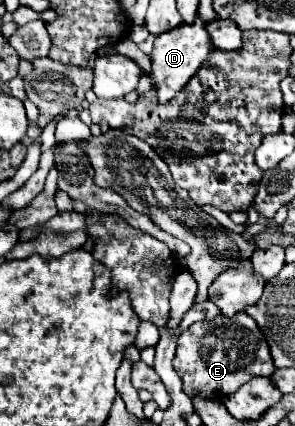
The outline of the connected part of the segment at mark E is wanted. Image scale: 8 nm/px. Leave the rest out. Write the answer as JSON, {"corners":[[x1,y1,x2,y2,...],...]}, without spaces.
{"corners":[[246,312,236,314,236,318,220,314,214,320,194,322,180,334,178,350,172,364,176,374,184,382,182,390,190,398,200,396,208,400,224,398,236,392,252,376,270,376,274,372,266,338,260,332,258,324]]}

